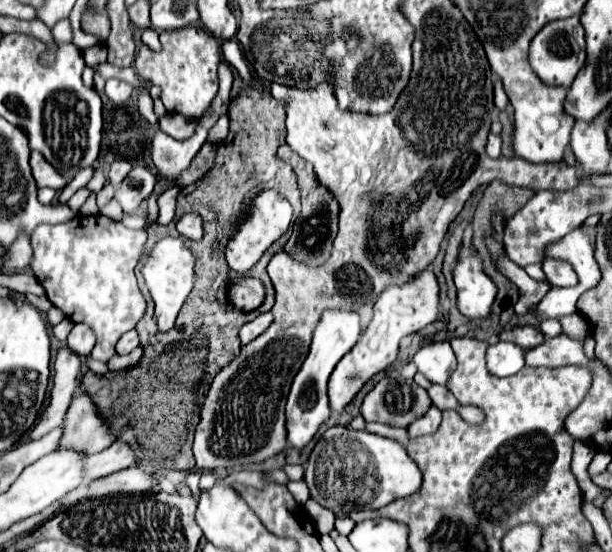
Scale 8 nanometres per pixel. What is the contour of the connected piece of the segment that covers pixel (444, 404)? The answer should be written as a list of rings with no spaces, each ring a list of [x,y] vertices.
[[[433,384],[429,390],[429,396],[431,396],[431,402],[439,408],[439,410],[449,410],[449,408],[457,408],[457,400],[455,396],[445,388],[445,386],[439,386],[439,384]]]

